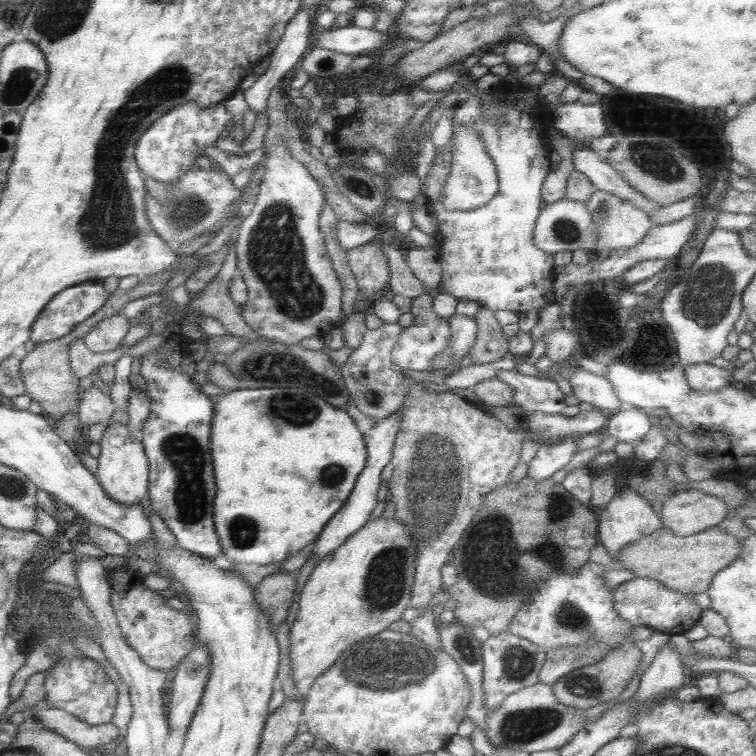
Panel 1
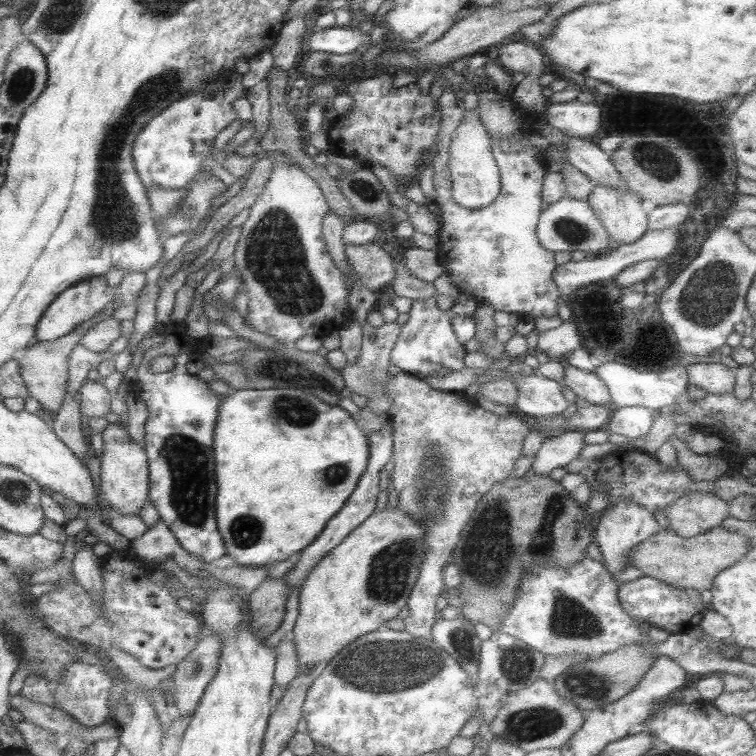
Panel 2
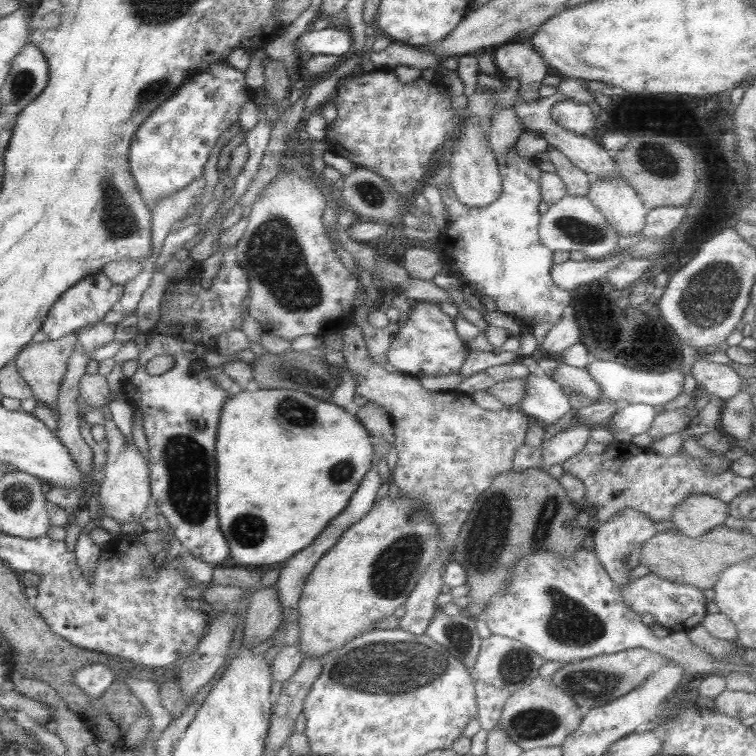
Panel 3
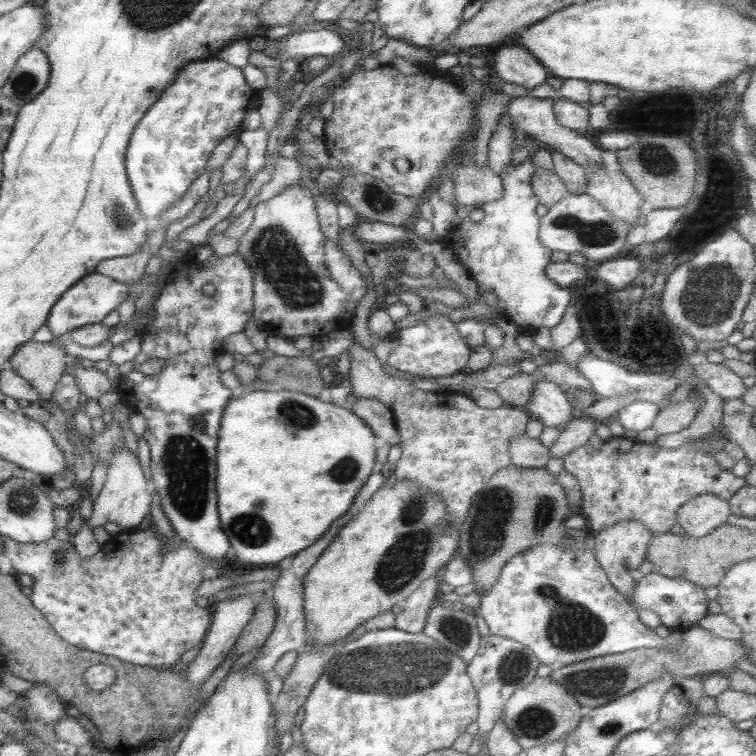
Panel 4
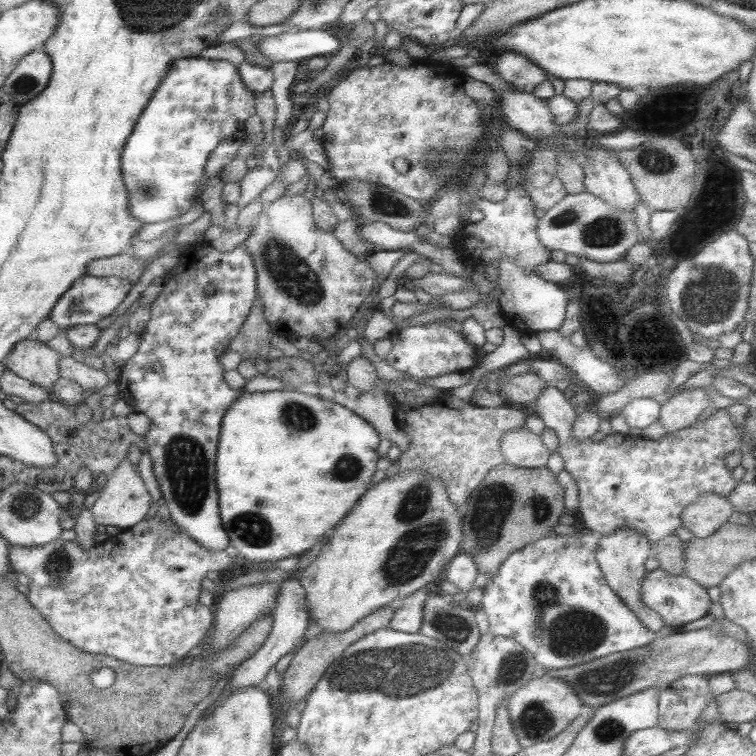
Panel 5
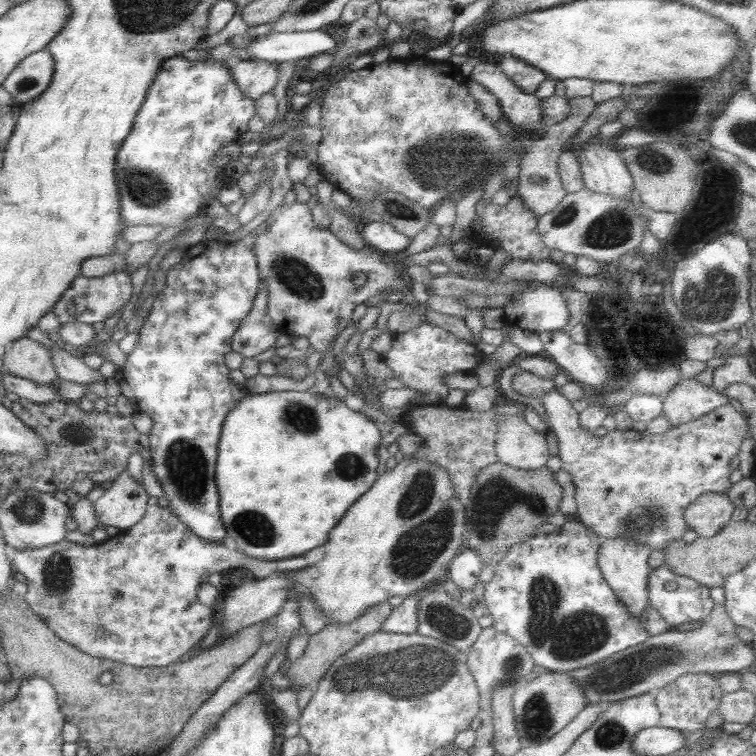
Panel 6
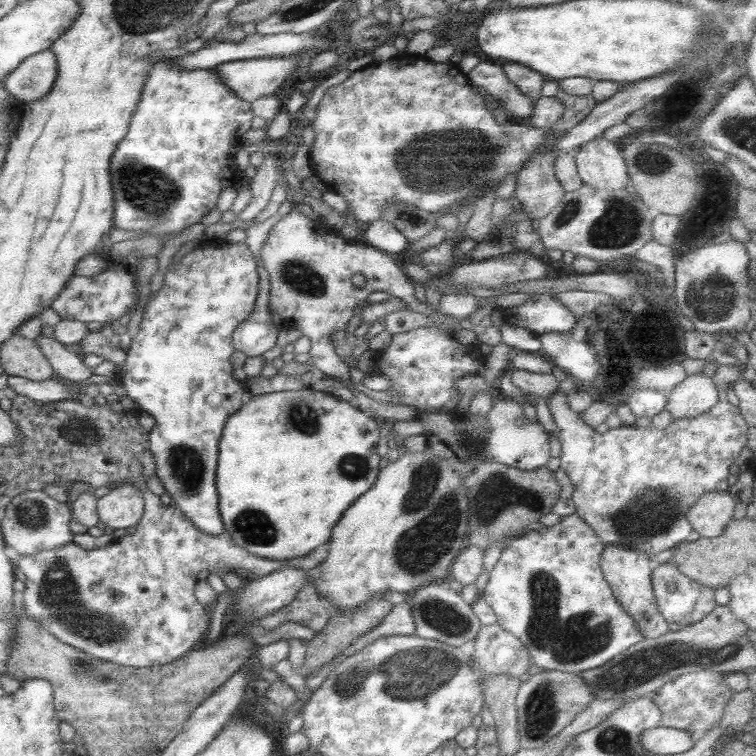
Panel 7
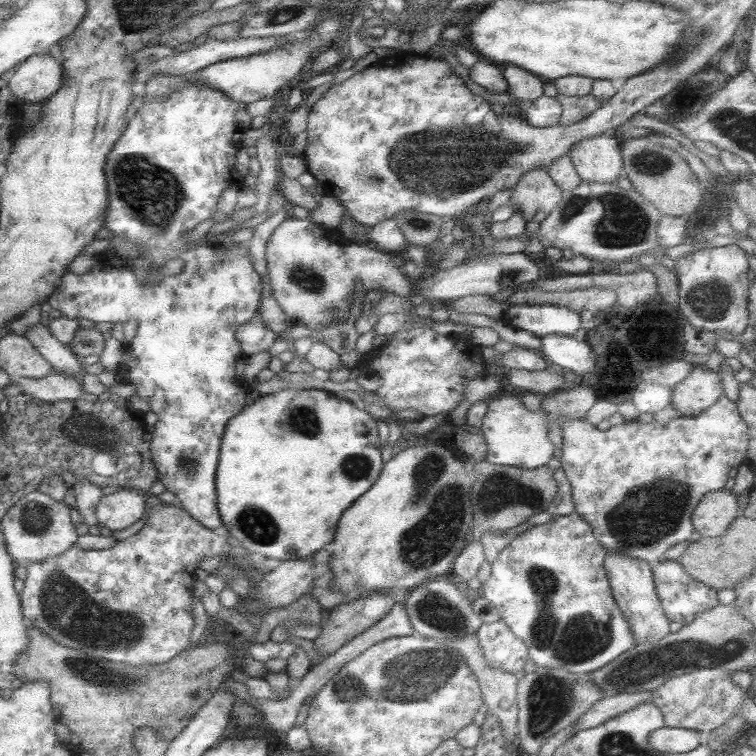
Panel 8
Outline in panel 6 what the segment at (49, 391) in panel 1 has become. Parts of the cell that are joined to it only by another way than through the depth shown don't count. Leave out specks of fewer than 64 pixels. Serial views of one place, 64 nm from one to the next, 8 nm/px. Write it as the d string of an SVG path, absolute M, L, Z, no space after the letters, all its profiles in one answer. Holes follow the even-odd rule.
M19 338L11 342L1 361L3 372L31 382L50 385L58 380L51 352L31 338Z

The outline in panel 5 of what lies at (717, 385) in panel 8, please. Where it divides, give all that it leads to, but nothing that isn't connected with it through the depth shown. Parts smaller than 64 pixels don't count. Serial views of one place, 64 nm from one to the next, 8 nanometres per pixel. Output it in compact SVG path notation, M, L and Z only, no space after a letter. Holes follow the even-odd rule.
M712 388L682 390L682 393L676 392L669 400L662 400L657 420L666 432L676 432L695 424L698 415L706 408L725 410L734 403L731 399L718 395Z

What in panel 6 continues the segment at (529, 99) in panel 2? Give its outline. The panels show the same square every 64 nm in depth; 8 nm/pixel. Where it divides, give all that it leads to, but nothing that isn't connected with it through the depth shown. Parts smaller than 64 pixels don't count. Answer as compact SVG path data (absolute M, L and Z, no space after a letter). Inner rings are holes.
M504 58L499 63L500 70L525 93L535 94L546 75L535 66L516 58Z

